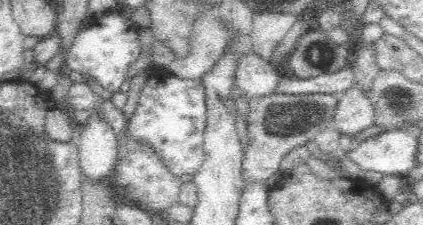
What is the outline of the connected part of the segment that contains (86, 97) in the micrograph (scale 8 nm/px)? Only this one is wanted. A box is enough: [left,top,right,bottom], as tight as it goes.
[63,84,127,138]

